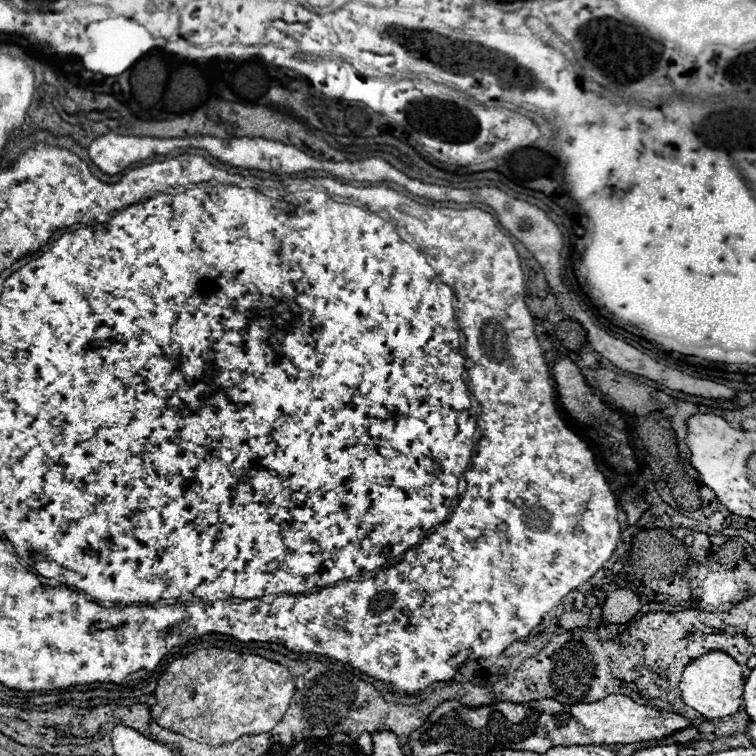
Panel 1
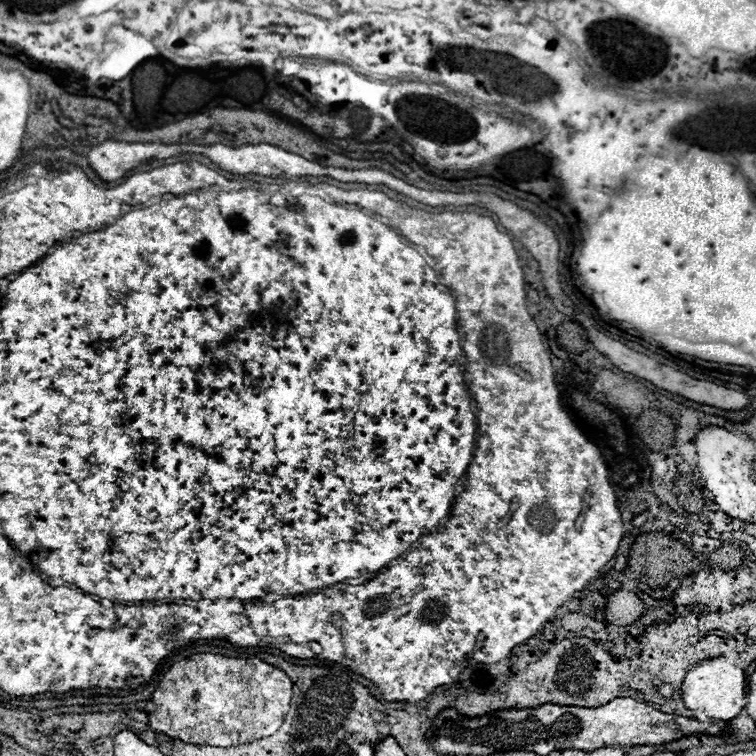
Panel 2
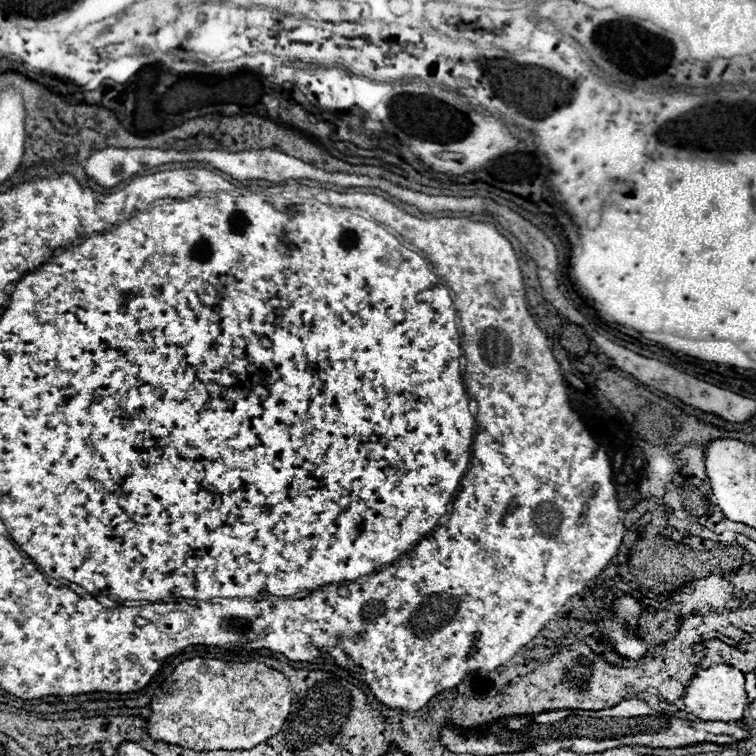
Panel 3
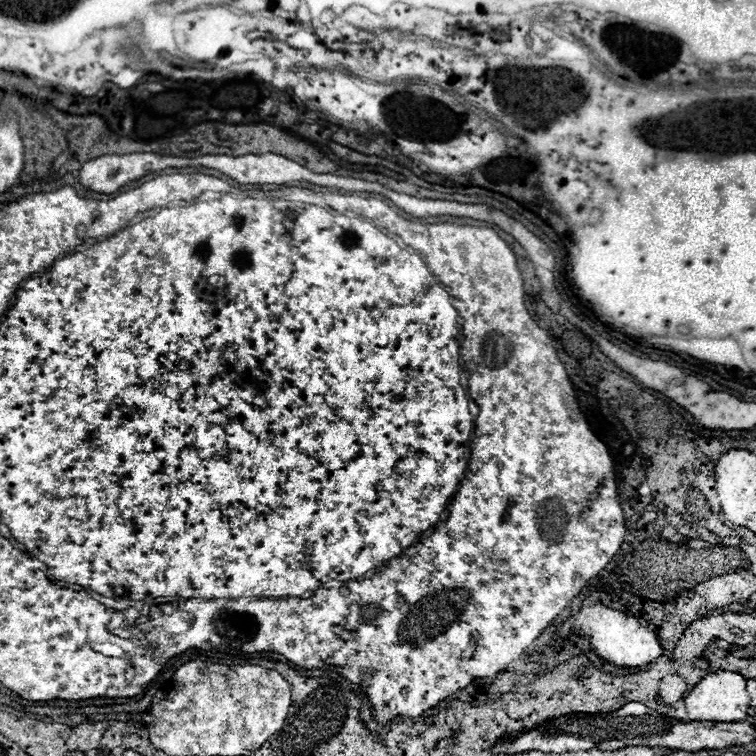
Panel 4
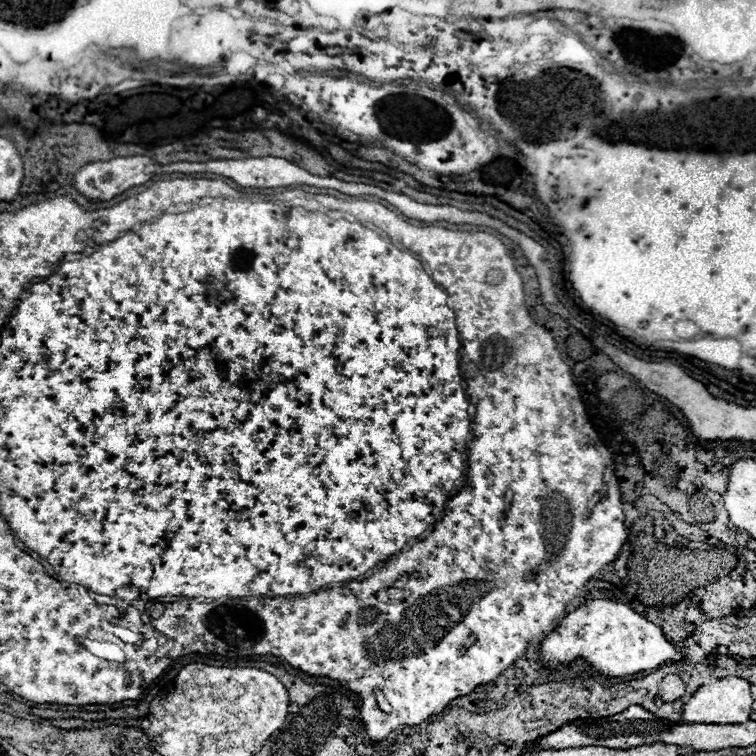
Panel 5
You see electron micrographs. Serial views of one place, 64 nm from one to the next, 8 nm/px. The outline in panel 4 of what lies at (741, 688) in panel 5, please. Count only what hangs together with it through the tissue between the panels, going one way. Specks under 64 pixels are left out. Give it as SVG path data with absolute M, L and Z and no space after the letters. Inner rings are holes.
M724 670L704 676L686 696L686 712L690 722L740 722L746 720L748 708L750 708L750 694L746 690L746 678Z

